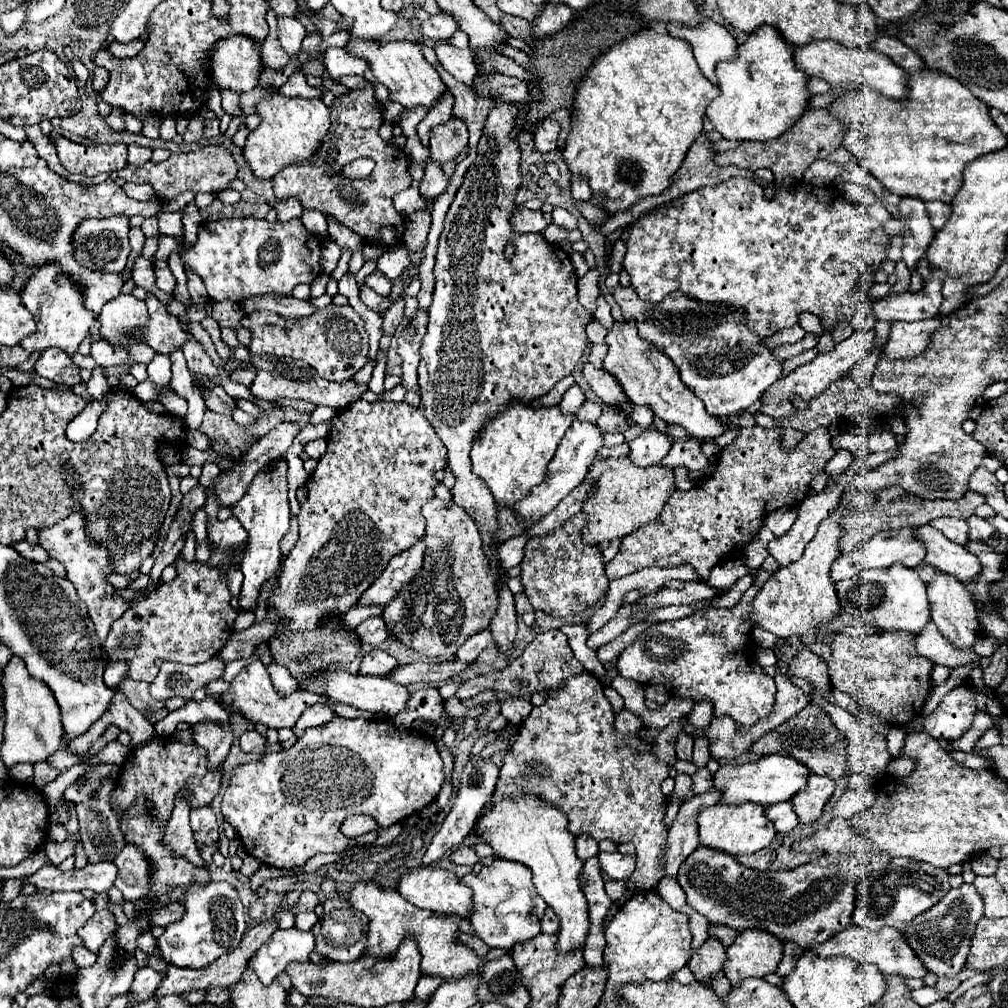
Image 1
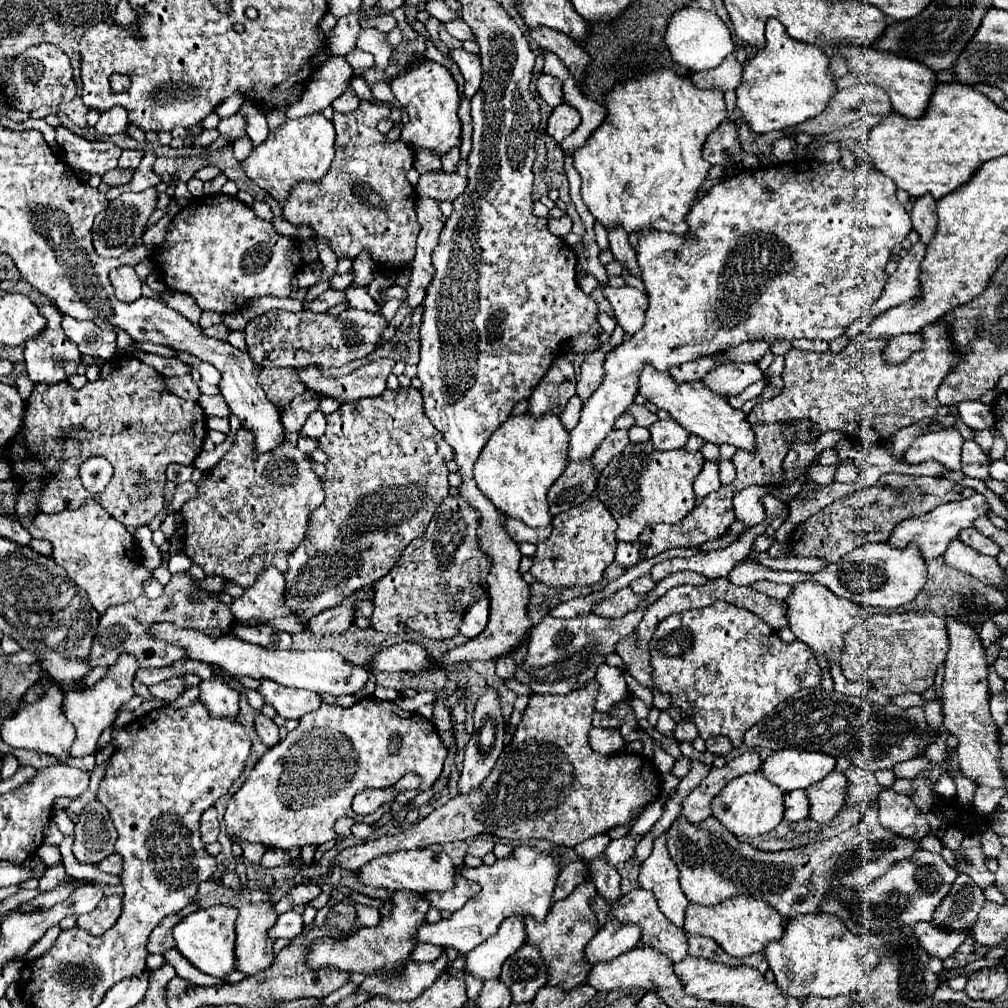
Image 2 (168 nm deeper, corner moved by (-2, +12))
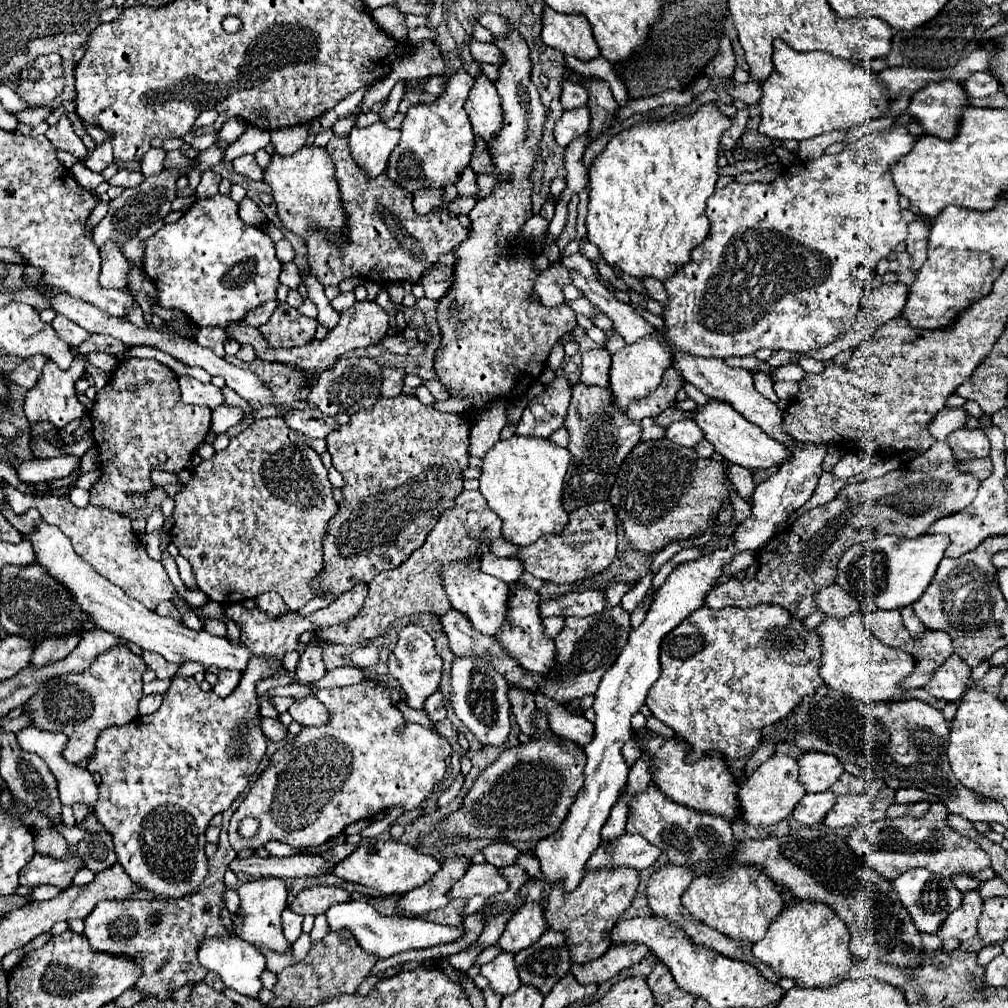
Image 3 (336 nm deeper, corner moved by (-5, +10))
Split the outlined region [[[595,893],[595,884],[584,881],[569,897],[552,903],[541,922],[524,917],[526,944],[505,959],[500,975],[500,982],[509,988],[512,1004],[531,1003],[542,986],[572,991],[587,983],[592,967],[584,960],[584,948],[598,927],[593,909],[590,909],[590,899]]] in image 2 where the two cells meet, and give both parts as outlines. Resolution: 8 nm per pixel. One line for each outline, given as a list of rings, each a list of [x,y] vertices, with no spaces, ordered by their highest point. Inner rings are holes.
[[[589,880],[584,881],[576,886],[569,897],[552,903],[546,918],[541,922],[534,921],[532,917],[524,917],[526,944],[539,950],[548,969],[546,985],[572,991],[587,983],[592,967],[584,960],[584,948],[593,939],[598,927],[593,909],[590,909],[590,899],[595,893],[595,884]]]
[[[523,944],[519,950],[516,950],[509,958],[506,958],[502,964],[500,982],[508,986],[512,997],[512,1004],[531,1003],[535,999],[537,991],[542,986],[546,986],[547,979],[548,969],[542,961],[539,950],[529,944]]]

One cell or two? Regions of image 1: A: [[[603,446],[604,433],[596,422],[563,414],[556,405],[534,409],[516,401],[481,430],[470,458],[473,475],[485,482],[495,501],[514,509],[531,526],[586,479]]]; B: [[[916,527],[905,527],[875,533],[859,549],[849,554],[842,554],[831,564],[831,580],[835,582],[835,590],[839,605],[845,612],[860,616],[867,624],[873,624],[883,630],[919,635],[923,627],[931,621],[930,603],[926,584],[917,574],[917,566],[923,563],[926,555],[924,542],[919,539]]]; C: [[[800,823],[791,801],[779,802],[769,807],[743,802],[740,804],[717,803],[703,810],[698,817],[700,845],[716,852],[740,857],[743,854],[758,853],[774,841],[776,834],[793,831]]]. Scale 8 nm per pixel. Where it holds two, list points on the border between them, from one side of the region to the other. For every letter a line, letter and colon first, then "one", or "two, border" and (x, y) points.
A: two, border (574, 417), (562, 435), (554, 455), (546, 465), (547, 471), (544, 477), (514, 508)
B: two, border (915, 569), (894, 562), (885, 568), (865, 568), (850, 578), (835, 582)
C: two, border (766, 807), (765, 814), (778, 832)

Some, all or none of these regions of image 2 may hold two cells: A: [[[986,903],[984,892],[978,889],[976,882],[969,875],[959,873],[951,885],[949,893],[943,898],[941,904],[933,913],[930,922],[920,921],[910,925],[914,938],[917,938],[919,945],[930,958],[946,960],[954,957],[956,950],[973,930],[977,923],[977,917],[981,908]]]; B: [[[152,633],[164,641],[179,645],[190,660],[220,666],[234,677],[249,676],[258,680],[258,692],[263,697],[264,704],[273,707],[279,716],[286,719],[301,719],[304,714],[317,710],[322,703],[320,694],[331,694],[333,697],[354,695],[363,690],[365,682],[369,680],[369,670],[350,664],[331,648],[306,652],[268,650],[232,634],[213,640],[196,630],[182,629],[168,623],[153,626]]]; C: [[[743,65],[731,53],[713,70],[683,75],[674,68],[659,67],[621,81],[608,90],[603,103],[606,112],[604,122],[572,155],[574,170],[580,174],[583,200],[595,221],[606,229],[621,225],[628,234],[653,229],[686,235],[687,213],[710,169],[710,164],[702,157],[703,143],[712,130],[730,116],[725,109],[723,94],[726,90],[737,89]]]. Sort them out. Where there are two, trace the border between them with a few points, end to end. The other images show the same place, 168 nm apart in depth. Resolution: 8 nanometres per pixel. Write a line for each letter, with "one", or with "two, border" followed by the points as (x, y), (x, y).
A: two, border (929, 923), (946, 932), (966, 932), (968, 934)
B: two, border (258, 680), (262, 677), (268, 677), (283, 685), (306, 689), (318, 695)
C: two, border (690, 73), (690, 77), (699, 86), (704, 88), (717, 87), (723, 91)

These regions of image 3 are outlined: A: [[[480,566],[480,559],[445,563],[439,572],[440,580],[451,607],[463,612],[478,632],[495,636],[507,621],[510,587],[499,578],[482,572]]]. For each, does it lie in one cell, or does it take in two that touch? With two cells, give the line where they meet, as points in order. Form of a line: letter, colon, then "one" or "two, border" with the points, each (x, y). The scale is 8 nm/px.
A: one

